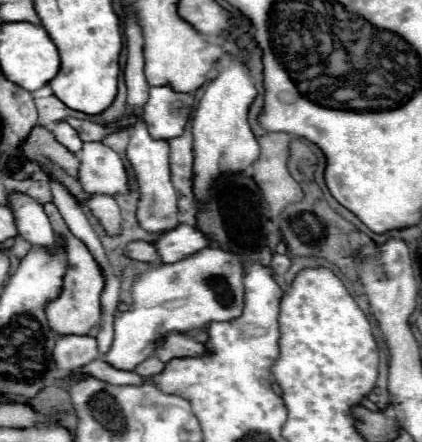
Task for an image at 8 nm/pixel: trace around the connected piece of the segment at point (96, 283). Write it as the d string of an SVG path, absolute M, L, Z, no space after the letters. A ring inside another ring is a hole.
M52 202L42 204L46 216L52 222L52 228L56 232L56 236L60 236L60 240L66 244L66 260L68 260L68 268L64 274L64 282L62 282L62 290L58 294L58 298L50 300L46 306L46 318L50 328L60 334L60 336L72 336L72 334L88 334L88 330L92 326L96 326L100 322L100 292L104 288L104 278L102 272L96 264L96 260L92 258L92 254L86 250L86 246L68 232L58 208L54 208Z

